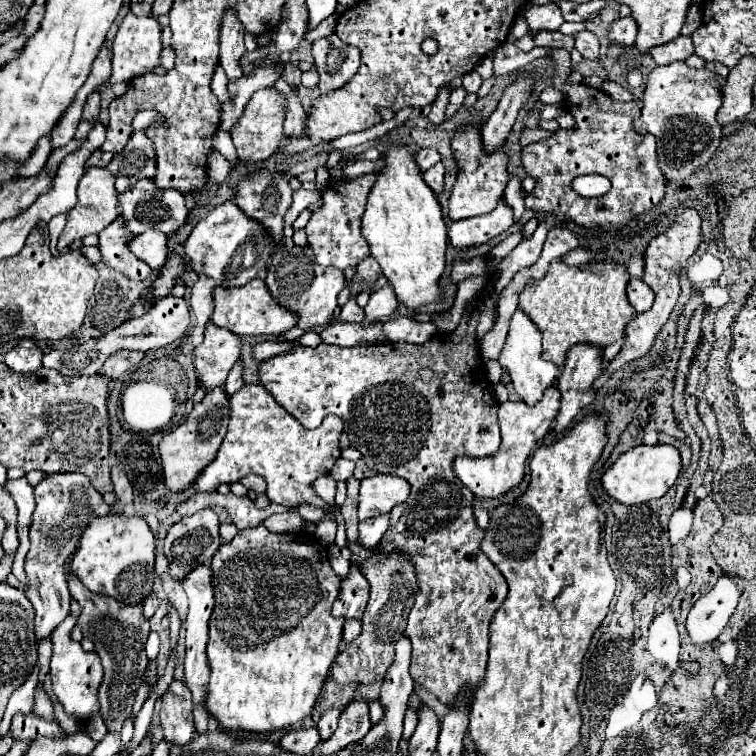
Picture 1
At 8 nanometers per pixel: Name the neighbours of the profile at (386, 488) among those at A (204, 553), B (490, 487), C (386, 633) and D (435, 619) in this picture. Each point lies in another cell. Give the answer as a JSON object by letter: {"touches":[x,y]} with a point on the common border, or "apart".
{"A":"apart","B":"apart","C":{"touches":[358,501]},"D":{"touches":[399,477]}}

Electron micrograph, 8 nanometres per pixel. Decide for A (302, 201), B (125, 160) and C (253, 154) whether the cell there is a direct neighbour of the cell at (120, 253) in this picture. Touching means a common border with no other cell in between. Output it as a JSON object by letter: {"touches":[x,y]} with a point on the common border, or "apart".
{"A":"apart","B":"apart","C":"apart"}

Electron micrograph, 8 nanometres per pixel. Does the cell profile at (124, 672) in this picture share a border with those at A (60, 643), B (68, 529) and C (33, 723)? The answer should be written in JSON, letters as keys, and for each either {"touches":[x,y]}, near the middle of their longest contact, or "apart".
{"A":{"touches":[101,680]},"B":{"touches":[67,585]},"C":"apart"}

